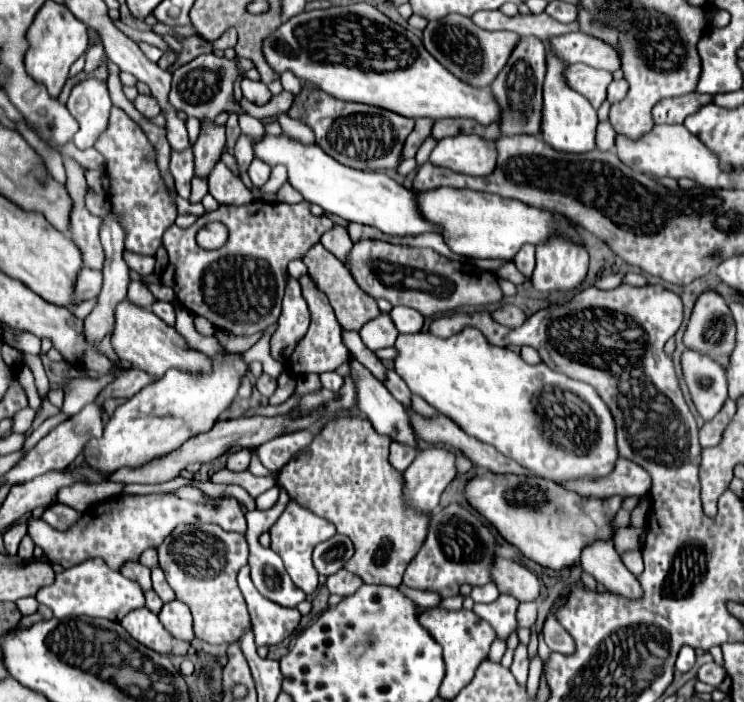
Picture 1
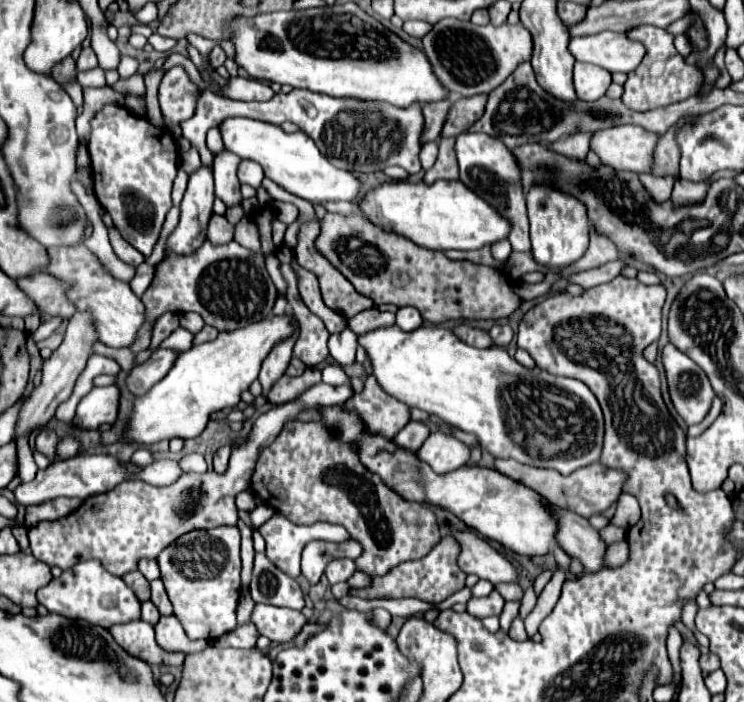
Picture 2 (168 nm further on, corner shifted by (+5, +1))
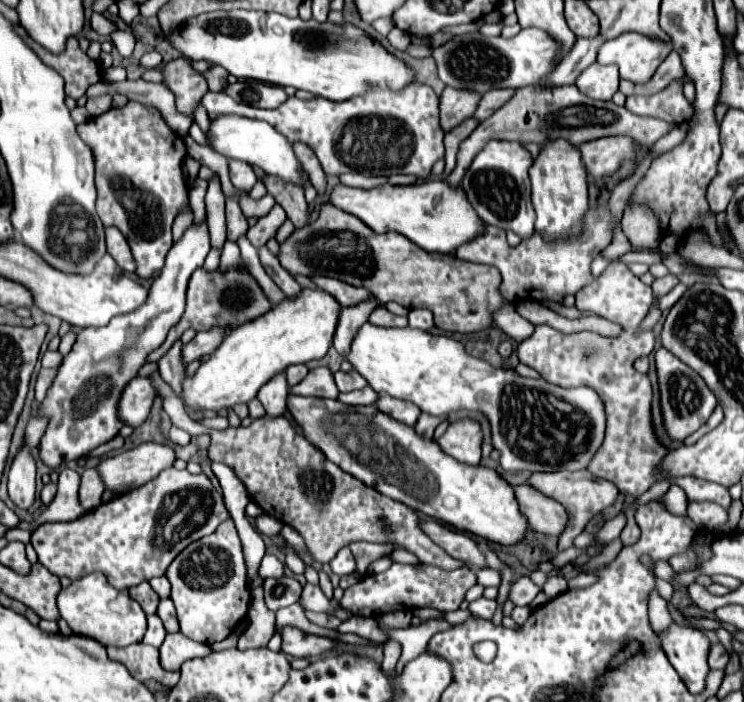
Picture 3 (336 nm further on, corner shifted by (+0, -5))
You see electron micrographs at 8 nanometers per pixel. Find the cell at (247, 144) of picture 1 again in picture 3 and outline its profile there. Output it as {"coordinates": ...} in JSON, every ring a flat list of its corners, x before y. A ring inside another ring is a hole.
{"coordinates":[[228,198,226,200,226,238,228,240,238,240,242,234,246,234,248,230,248,220,242,214,238,200,236,198]]}

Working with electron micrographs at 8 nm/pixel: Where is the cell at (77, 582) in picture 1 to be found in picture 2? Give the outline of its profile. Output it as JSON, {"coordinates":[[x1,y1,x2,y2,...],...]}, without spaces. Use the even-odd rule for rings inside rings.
{"coordinates":[[85,560,65,570,59,578,53,578,47,586,43,586,37,592,37,600,53,614,65,614,67,618,81,618,107,628,111,628,113,624,125,624,129,620,137,620,141,616,135,592,119,576,109,574,99,560]]}

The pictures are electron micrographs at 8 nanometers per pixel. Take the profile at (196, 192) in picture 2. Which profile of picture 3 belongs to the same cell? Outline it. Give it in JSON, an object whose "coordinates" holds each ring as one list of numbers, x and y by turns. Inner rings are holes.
{"coordinates":[[190,226,168,252,162,272,152,280,148,300,138,310,116,316,106,326,82,328,78,332,78,340,64,356,38,412,48,420,48,426,38,442,40,460,46,466,58,468,74,458,86,456,90,450,112,440,120,432,124,426,118,418,118,400,122,390,146,364,148,354,154,352,162,340,166,340,168,330,182,318,186,284,192,272,202,268,208,252,208,226]]}

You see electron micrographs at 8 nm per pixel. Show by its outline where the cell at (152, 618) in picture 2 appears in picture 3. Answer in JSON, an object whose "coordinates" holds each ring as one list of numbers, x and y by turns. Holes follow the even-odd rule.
{"coordinates":[[156,614,148,616,148,630,144,634,144,642,150,644,150,646,154,646,154,648,160,648,162,642,164,642,164,638,166,638,166,630,164,630,160,618]]}

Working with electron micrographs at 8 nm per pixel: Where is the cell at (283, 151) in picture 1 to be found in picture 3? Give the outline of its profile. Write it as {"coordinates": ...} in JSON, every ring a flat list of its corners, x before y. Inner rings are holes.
{"coordinates":[[224,114,224,116,216,116,214,120,210,120,210,130,208,130,206,138,208,138,208,144,212,146,212,150,220,152,222,156,248,162,252,166,262,168,268,174,282,176,284,180,302,186,302,180,298,174,302,168,300,160,296,158,290,142,284,140,284,136,280,132,270,128,270,124,266,124,262,120,250,120,244,116]]}

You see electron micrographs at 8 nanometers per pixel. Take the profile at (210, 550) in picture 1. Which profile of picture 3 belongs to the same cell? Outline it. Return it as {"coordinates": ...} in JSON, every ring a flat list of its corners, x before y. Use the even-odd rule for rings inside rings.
{"coordinates":[[226,518,214,534,184,548,168,566,166,576,172,584,170,598,178,612,180,632,190,640,202,644,224,640,248,612,250,588,246,578,246,562,232,518]]}

